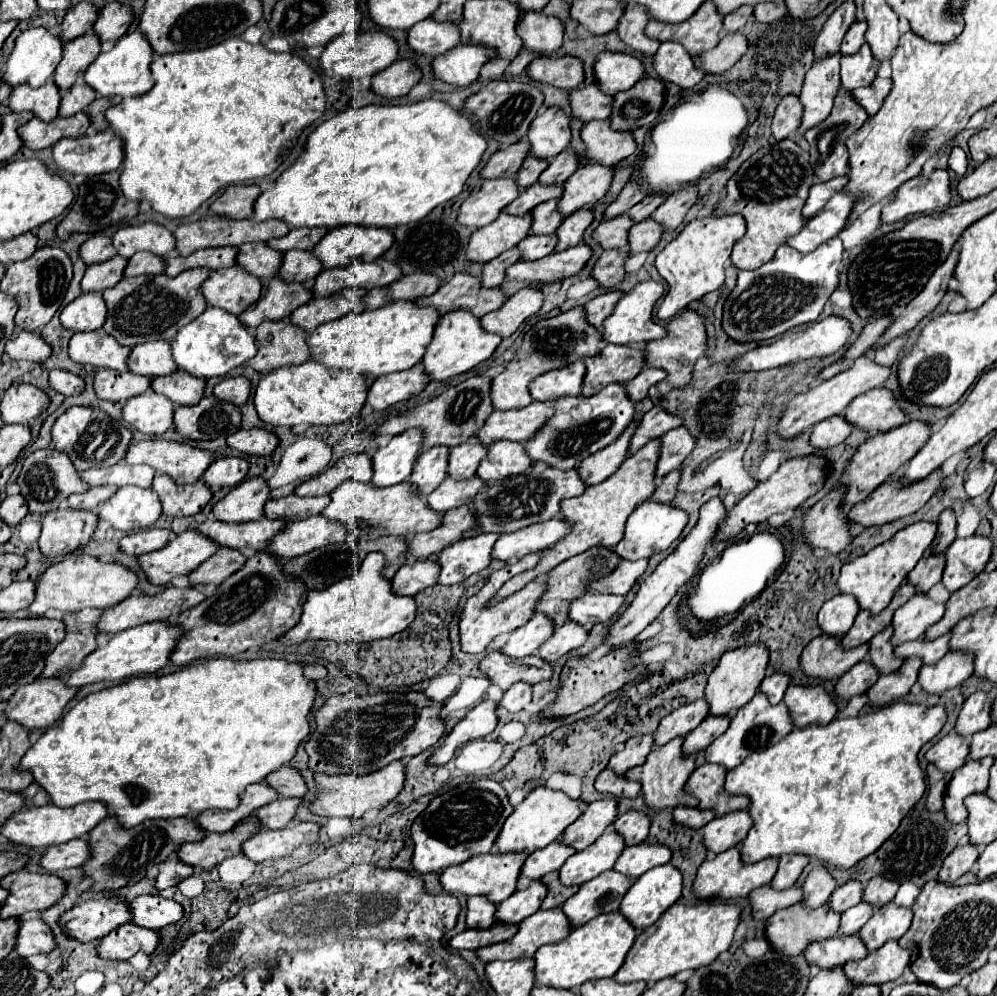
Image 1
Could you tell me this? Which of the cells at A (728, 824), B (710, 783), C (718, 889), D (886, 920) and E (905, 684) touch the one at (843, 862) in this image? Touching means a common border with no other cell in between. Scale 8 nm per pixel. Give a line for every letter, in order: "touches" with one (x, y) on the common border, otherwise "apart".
A: touches (748, 829)
B: touches (734, 794)
C: touches (755, 862)
D: apart
E: touches (889, 704)

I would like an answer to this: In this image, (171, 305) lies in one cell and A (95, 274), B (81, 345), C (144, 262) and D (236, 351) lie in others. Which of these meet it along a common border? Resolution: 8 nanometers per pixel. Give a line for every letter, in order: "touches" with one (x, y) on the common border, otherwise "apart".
A: touches (112, 285)
B: touches (116, 339)
C: touches (143, 274)
D: touches (187, 323)

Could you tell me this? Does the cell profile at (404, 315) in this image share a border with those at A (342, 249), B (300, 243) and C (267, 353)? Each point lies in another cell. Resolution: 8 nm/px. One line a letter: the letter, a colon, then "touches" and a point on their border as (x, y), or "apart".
A: apart
B: apart
C: touches (309, 351)

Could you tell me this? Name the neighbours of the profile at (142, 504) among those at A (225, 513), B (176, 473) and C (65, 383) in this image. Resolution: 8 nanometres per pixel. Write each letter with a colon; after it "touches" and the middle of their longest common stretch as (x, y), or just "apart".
A: apart
B: apart
C: apart

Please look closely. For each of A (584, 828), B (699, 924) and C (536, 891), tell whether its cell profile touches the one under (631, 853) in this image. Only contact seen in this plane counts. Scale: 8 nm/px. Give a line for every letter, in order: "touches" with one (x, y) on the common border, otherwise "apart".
A: apart
B: apart
C: apart

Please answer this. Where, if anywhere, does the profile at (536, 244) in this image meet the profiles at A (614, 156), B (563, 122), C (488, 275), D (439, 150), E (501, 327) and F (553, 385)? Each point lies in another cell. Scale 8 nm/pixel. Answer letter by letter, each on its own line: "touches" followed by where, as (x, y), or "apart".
A: apart
B: apart
C: touches (519, 252)
D: apart
E: apart
F: apart

